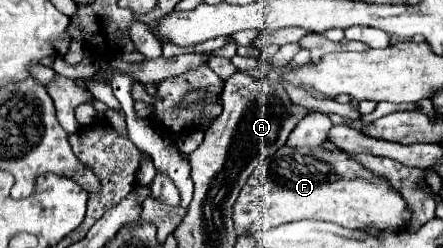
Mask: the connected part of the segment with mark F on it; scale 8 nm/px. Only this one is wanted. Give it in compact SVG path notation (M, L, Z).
M323 145L317 147L281 147L275 155L267 157L247 179L237 201L233 221L241 231L267 231L271 227L279 227L283 223L301 221L301 219L317 219L317 221L333 221L351 229L377 229L377 231L399 231L411 223L411 211L407 201L399 191L393 191L389 179L373 175L359 161L351 159L345 151L327 151Z

